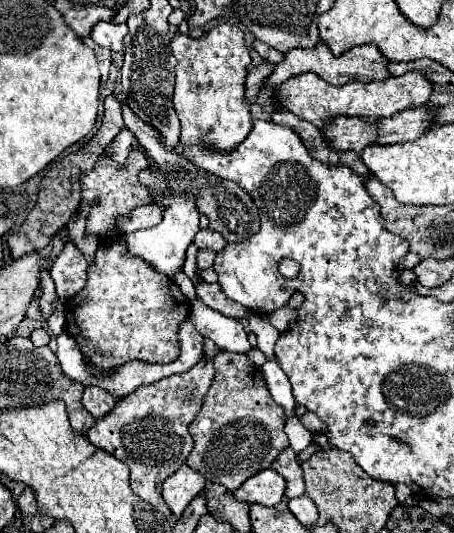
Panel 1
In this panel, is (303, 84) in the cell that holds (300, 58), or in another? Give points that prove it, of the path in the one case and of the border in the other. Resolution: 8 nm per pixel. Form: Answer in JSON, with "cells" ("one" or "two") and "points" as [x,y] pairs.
{"cells":"two","points":[[273,97],[273,91],[281,83],[303,73],[315,72],[330,85],[345,85],[345,83],[358,80]]}

